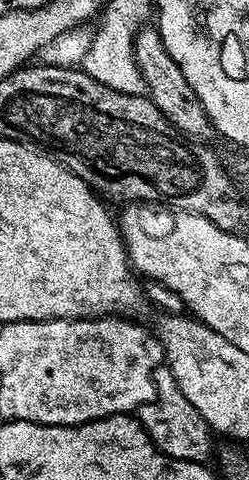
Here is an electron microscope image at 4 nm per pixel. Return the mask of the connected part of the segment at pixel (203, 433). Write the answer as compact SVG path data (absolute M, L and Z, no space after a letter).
M167 366L156 368L152 377L156 396L150 403L138 409L138 419L148 431L154 446L172 460L207 461L208 451L211 450L214 439L208 423L200 417L198 410L194 410L190 398L182 394L182 386L178 386L174 374Z

